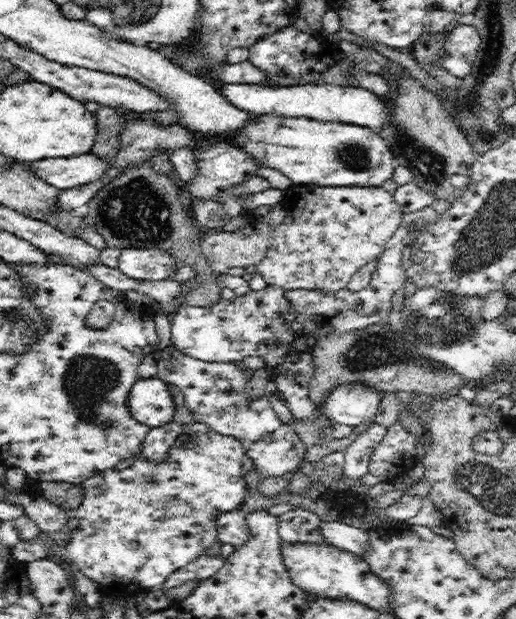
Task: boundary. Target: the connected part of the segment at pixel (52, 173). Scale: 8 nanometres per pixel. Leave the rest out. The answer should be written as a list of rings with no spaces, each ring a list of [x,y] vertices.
[[[92,153],[75,155],[71,158],[47,158],[27,163],[28,173],[60,190],[89,183],[99,177],[108,166]]]

